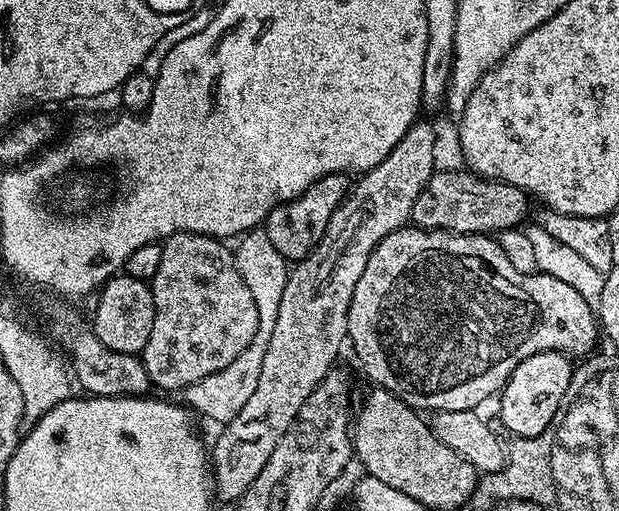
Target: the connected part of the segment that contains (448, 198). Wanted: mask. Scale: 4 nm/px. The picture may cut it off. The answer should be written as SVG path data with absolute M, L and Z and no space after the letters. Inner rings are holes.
M468 170L434 172L419 198L415 198L411 220L418 228L439 232L500 234L509 228L521 228L526 223L529 203L529 193L501 180L486 180Z

